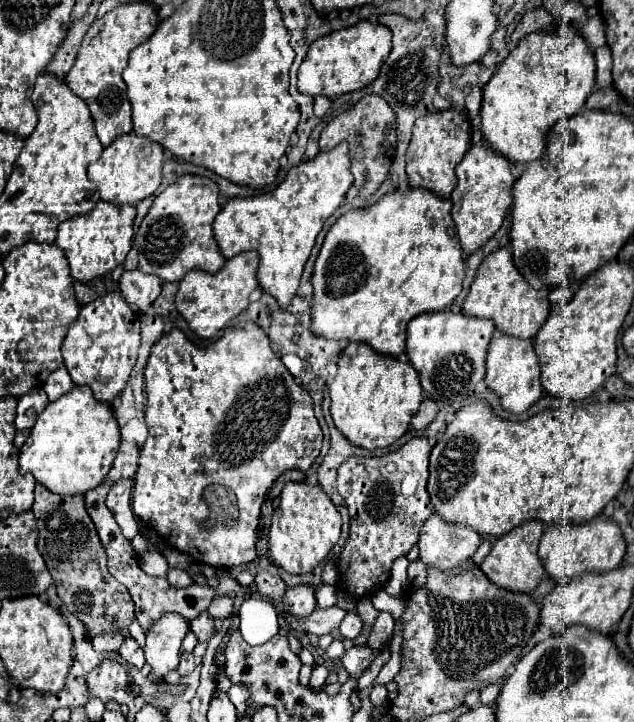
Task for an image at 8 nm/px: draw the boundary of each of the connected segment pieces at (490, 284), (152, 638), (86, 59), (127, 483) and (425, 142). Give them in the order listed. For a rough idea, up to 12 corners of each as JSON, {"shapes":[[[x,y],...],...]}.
{"shapes":[[[511,250],[481,262],[463,302],[469,316],[533,338],[549,314],[549,288],[533,290]],[[163,614],[147,632],[153,682],[179,664],[189,626]],[[149,2],[91,24],[65,76],[109,146],[133,128],[121,72],[161,20]],[[122,479],[107,496],[123,536],[139,526],[131,506],[133,480]],[[425,114],[407,148],[409,186],[449,198],[471,124]]]}

